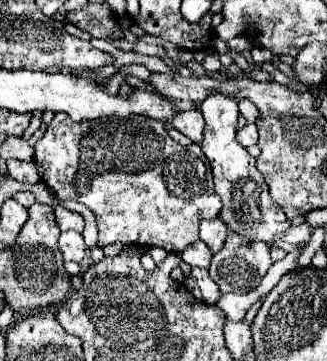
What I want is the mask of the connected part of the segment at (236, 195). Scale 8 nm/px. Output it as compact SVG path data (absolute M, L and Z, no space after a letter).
M212 93L200 105L204 115L204 141L200 143L204 155L208 157L214 173L214 191L222 199L220 219L234 229L236 233L244 235L246 241L264 241L272 243L274 235L284 233L290 227L280 205L276 205L268 195L268 185L262 173L256 169L256 159L236 143L234 133L238 129L238 103L234 97L226 93Z

